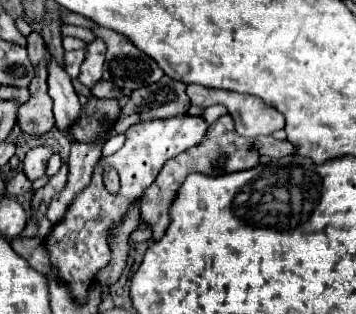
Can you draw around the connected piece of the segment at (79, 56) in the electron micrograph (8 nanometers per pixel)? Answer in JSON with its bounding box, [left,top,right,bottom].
[65,50,85,80]

